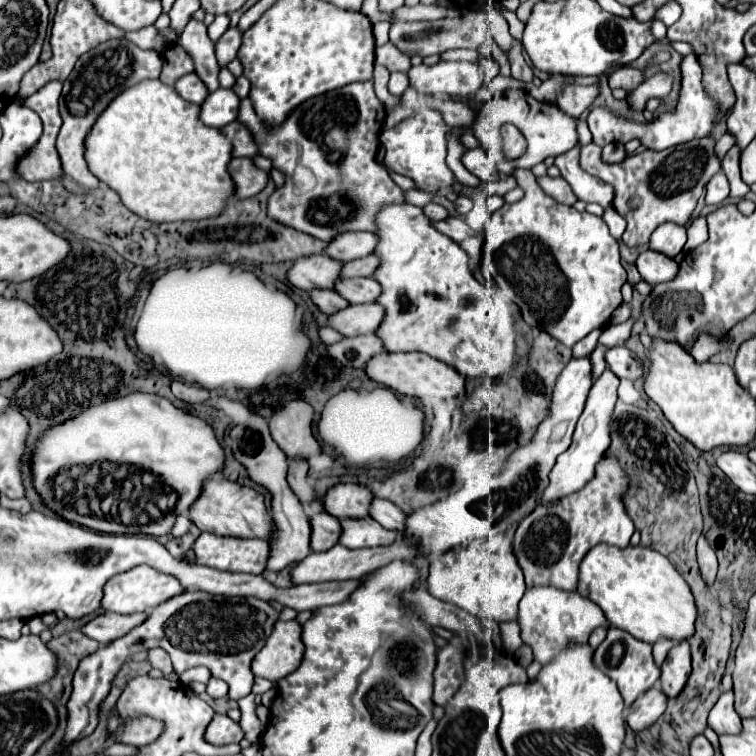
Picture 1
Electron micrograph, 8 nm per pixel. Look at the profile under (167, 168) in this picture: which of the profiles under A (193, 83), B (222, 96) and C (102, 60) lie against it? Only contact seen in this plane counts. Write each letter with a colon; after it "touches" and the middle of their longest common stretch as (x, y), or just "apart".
A: touches (184, 98)
B: touches (203, 122)
C: touches (96, 119)

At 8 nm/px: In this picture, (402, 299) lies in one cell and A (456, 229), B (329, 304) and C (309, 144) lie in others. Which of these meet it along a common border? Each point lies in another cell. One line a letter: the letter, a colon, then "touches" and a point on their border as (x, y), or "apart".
A: touches (440, 232)
B: apart
C: touches (380, 207)

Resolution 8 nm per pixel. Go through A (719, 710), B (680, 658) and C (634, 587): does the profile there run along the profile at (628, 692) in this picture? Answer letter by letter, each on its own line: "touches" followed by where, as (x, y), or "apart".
A: apart
B: touches (659, 675)
C: touches (631, 634)

